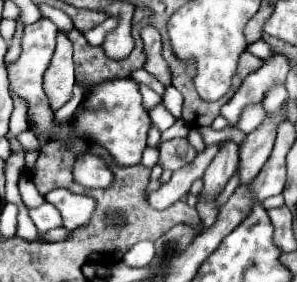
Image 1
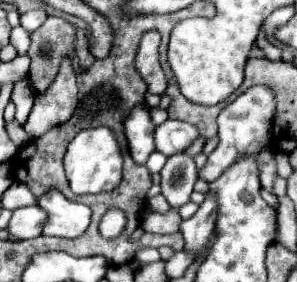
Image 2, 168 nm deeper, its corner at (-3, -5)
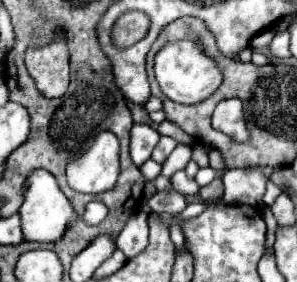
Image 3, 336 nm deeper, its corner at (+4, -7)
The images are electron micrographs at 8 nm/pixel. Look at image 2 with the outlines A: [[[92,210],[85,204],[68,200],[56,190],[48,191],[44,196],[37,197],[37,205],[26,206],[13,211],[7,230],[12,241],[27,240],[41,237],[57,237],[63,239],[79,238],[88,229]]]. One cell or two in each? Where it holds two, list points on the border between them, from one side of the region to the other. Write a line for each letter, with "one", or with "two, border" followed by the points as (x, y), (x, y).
A: two, border (37, 205), (47, 214), (47, 220), (41, 231), (42, 234)

